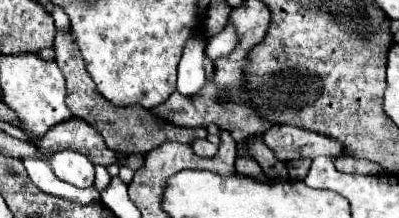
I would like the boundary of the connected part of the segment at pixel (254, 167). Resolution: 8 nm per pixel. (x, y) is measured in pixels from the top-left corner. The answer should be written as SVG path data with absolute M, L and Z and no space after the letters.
M239 156L235 160L235 172L243 174L243 176L253 176L253 178L255 176L265 176L263 168L253 158L249 158L249 156Z

